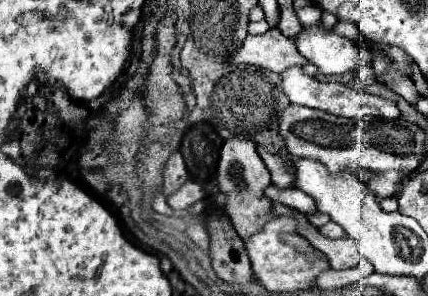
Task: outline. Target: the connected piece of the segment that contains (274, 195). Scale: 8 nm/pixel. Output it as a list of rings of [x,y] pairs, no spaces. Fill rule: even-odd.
[[[273,183],[269,187],[265,187],[263,191],[273,203],[281,203],[281,205],[287,205],[295,211],[301,211],[301,213],[313,213],[315,211],[315,201],[309,199],[309,195],[305,195],[303,191],[299,189],[279,189],[275,187]]]

